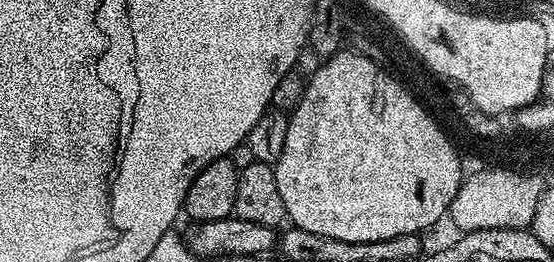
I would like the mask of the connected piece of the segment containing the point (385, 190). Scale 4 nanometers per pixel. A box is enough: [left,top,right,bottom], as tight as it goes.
[274,56,464,242]

